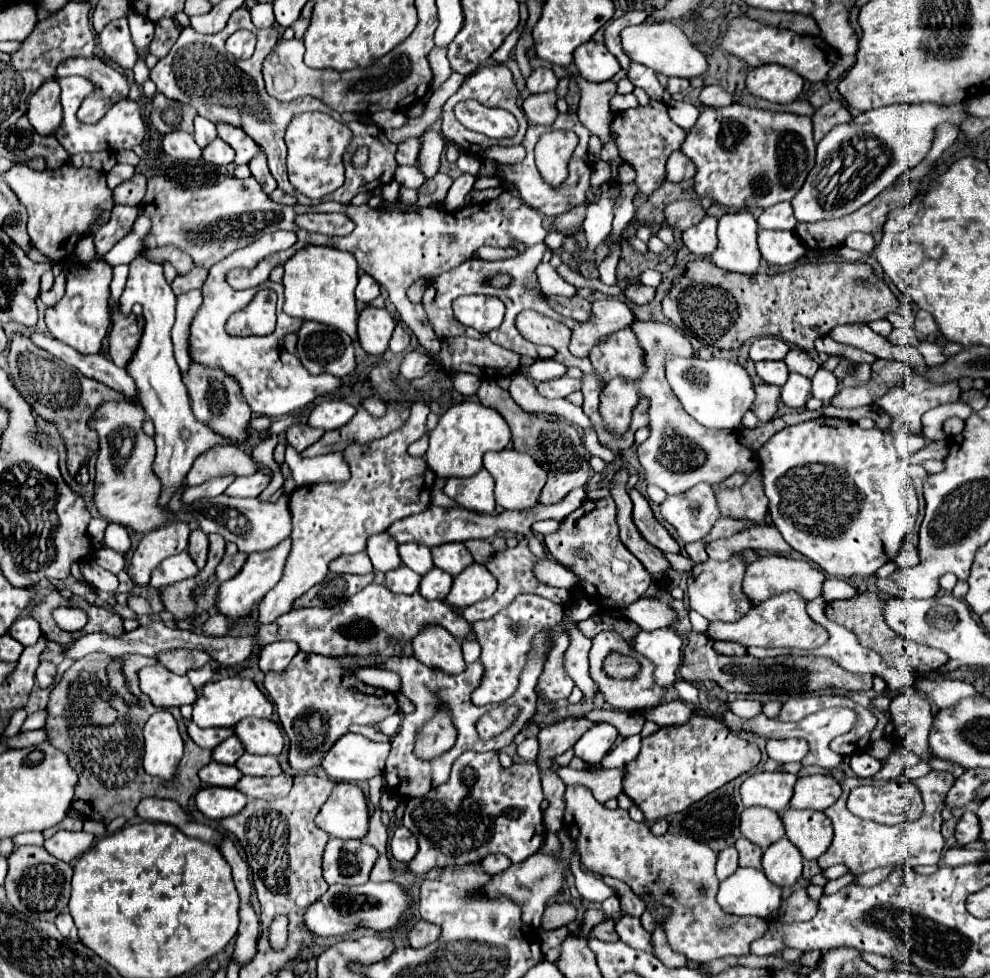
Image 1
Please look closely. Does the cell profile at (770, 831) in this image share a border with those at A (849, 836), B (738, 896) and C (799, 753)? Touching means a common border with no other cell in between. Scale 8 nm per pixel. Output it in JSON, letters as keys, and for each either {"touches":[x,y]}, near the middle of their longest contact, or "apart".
{"A":"apart","B":"apart","C":"apart"}

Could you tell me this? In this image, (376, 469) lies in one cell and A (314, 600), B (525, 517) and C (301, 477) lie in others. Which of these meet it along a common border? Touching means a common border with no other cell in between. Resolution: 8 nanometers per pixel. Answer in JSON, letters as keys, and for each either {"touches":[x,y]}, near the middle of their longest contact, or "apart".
{"A":{"touches":[309,589]},"B":{"touches":[407,516]},"C":{"touches":[331,481]}}

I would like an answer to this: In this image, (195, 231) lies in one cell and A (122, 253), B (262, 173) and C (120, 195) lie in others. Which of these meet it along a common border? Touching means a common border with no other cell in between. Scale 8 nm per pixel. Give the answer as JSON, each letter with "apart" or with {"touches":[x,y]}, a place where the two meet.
{"A":{"touches":[149,229]},"B":{"touches":[260,185]},"C":{"touches":[144,194]}}

